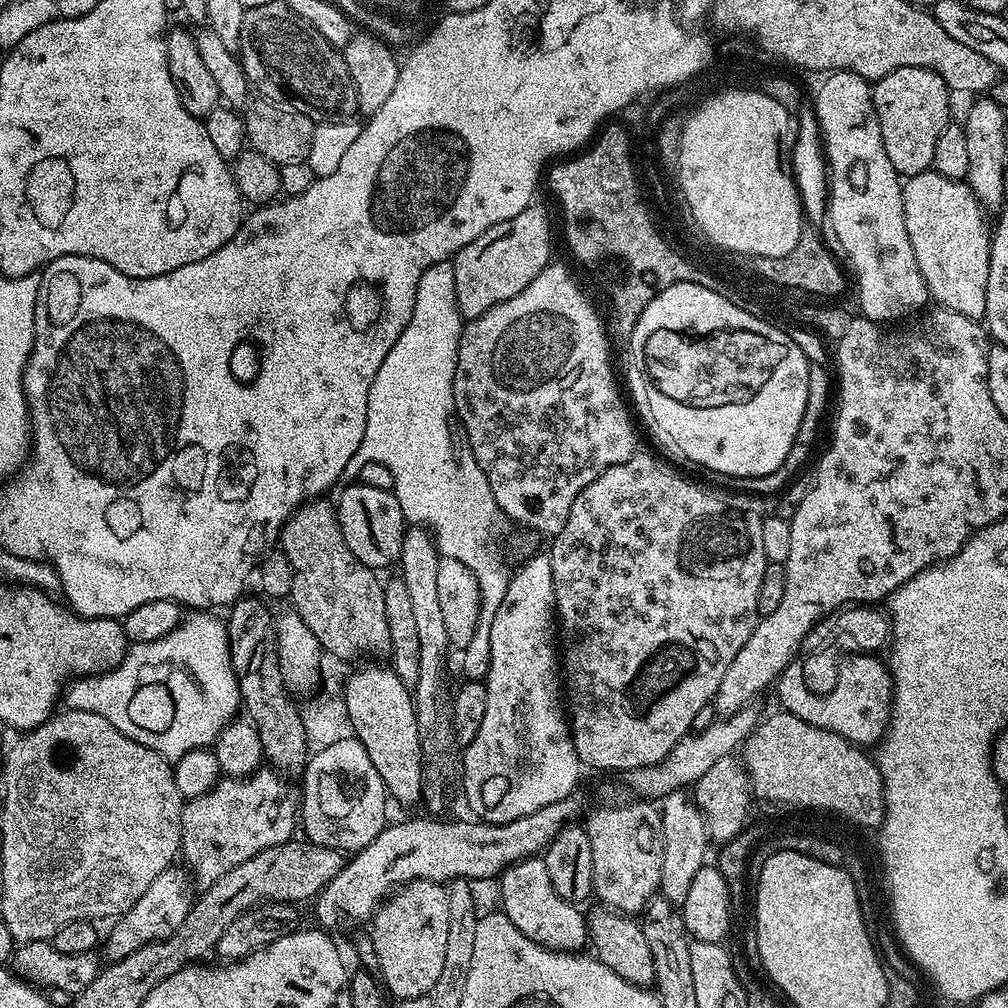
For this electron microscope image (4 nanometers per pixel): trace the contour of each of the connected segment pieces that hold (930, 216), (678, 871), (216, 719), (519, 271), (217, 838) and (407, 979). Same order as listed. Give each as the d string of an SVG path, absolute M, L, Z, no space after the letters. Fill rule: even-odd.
M931 170L907 177L902 184L904 190L904 217L906 218L906 234L910 238L910 246L914 246L914 262L918 262L918 270L928 287L928 295L941 308L958 310L958 314L966 314L966 318L983 321L986 310L986 278L990 274L990 224L984 221L985 209L976 201L975 194L968 189L962 180L951 180Z
M687 791L672 792L669 796L663 797L661 804L664 805L659 805L658 811L660 829L664 831L664 853L658 892L672 904L683 906L686 893L694 883L694 874L706 867L704 851L707 850L708 844L710 845L710 824Z
M191 613L181 619L179 626L165 638L133 645L114 671L73 679L66 688L67 707L97 712L122 734L142 742L142 746L154 750L169 762L180 760L193 748L213 745L222 729L237 717L242 706L240 687L230 658L227 623L214 616L217 615Z
M530 206L522 210L522 214L514 214L514 218L506 218L506 222L498 222L490 226L486 234L478 234L474 242L462 246L462 250L456 253L452 260L454 294L458 298L458 310L461 317L477 320L482 314L486 314L486 310L514 298L514 294L526 290L526 286L530 286L530 282L534 282L534 278L538 278L538 274L553 259L552 224L548 221L547 214L536 207Z
M261 766L250 778L221 779L209 792L185 803L180 847L195 883L212 884L259 851L293 839L292 831L298 828L298 792L287 783L291 784L281 773Z
M412 880L392 893L370 917L370 935L378 958L378 976L397 1001L427 996L442 975L450 923L448 890L433 880Z

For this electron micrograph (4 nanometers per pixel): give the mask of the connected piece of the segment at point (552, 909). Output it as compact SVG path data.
M533 858L531 860L519 860L516 864L510 865L504 869L498 877L500 883L500 904L503 914L506 918L510 918L510 922L514 922L514 926L518 926L518 930L522 930L522 934L526 934L526 938L530 938L534 942L538 942L544 948L549 948L555 952L574 952L579 953L580 948L589 943L588 939L588 921L585 913L580 913L581 909L577 905L572 904L566 898L562 898L558 894L558 890L554 890L554 882L550 882L550 874L546 870L546 862L542 858Z

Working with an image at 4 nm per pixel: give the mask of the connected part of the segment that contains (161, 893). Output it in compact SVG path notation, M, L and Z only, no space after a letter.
M173 866L162 874L158 874L158 878L154 878L154 882L150 882L146 894L142 894L142 898L138 898L138 902L134 902L134 906L119 917L113 923L116 925L106 932L102 940L102 952L104 948L103 955L105 957L108 955L109 961L115 962L126 958L130 954L134 954L134 950L138 950L148 943L167 940L178 929L178 926L182 926L187 912L191 910L194 896L193 893L188 893L189 873L183 867L181 868Z

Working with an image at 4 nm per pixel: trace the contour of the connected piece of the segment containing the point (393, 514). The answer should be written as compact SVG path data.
M359 482L344 487L339 489L340 497L335 497L334 507L342 538L346 538L346 546L350 546L350 550L354 550L354 558L366 566L377 570L388 568L391 564L393 567L402 554L402 538L406 531L402 506L395 491L374 490L374 486Z

